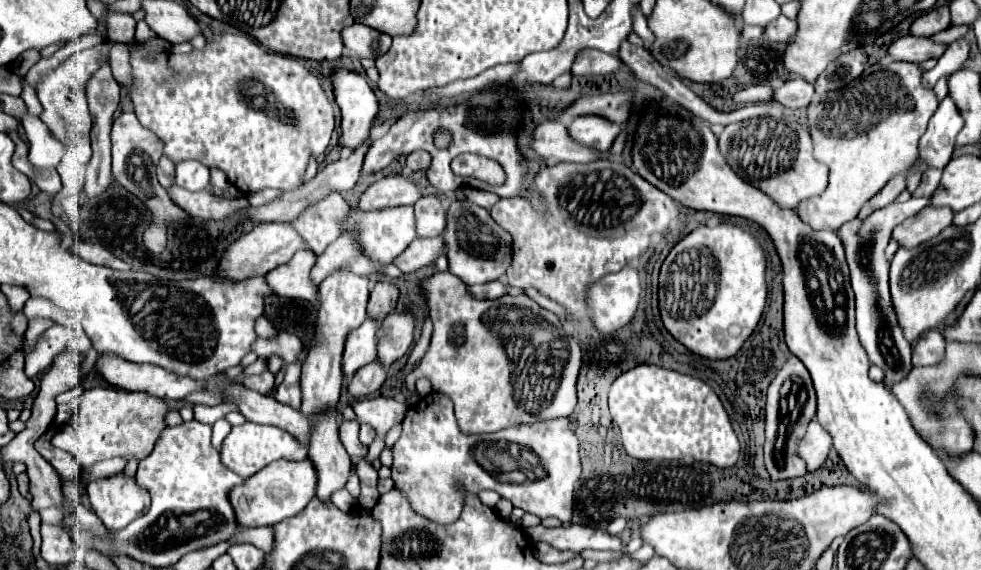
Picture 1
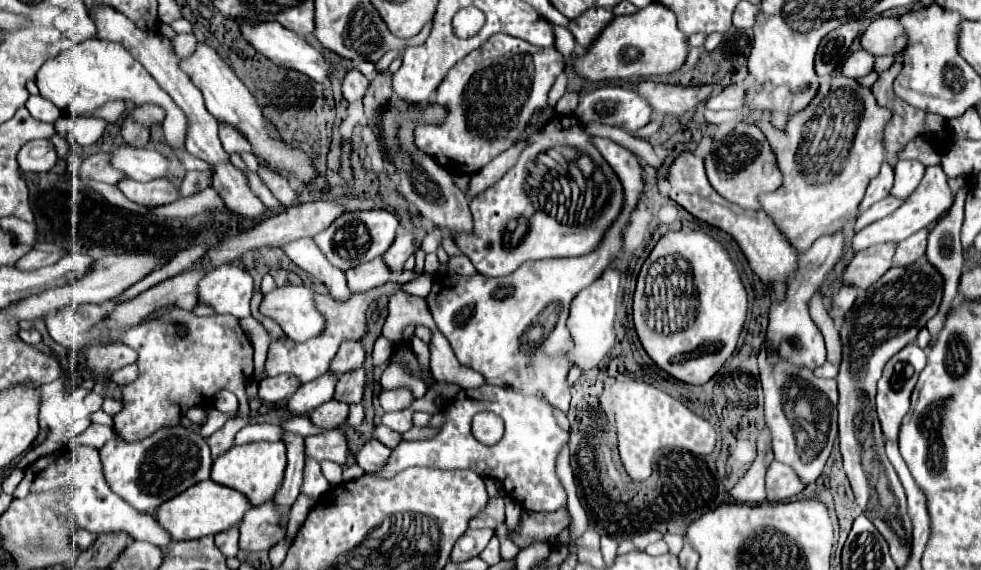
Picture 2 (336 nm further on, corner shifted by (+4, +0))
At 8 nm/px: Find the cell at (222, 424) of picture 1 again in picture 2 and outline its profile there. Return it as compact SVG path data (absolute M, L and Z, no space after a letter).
M222 389L216 397L214 397L214 407L218 411L224 411L224 413L230 413L230 411L236 411L238 409L238 399L234 393Z

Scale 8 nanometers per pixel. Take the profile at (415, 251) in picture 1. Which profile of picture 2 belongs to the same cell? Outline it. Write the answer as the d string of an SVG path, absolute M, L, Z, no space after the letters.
M376 257L364 265L356 265L346 271L346 285L350 291L370 291L374 287L380 287L392 279L390 269L382 261L382 257Z

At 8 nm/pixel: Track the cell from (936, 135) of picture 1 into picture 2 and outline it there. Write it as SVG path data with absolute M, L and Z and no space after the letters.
M898 161L894 167L894 185L890 195L896 199L906 199L924 177L924 165L920 161Z

